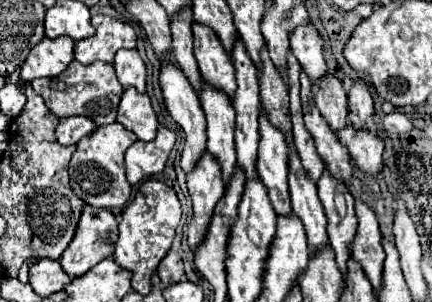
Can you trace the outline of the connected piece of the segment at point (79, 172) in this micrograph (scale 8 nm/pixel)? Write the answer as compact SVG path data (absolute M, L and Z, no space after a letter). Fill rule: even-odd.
M120 123L104 125L92 131L90 135L82 137L76 145L76 153L70 161L70 185L72 191L78 193L84 203L92 207L124 207L130 199L132 187L126 181L124 173L124 151L136 141L136 135L132 135L128 129L124 129Z

